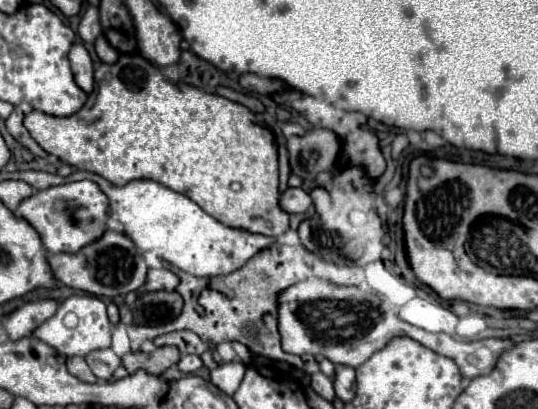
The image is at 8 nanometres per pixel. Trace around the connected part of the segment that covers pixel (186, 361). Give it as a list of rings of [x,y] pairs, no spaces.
[[[182,355],[178,361],[178,369],[182,373],[194,373],[202,367],[202,359],[198,355]]]

